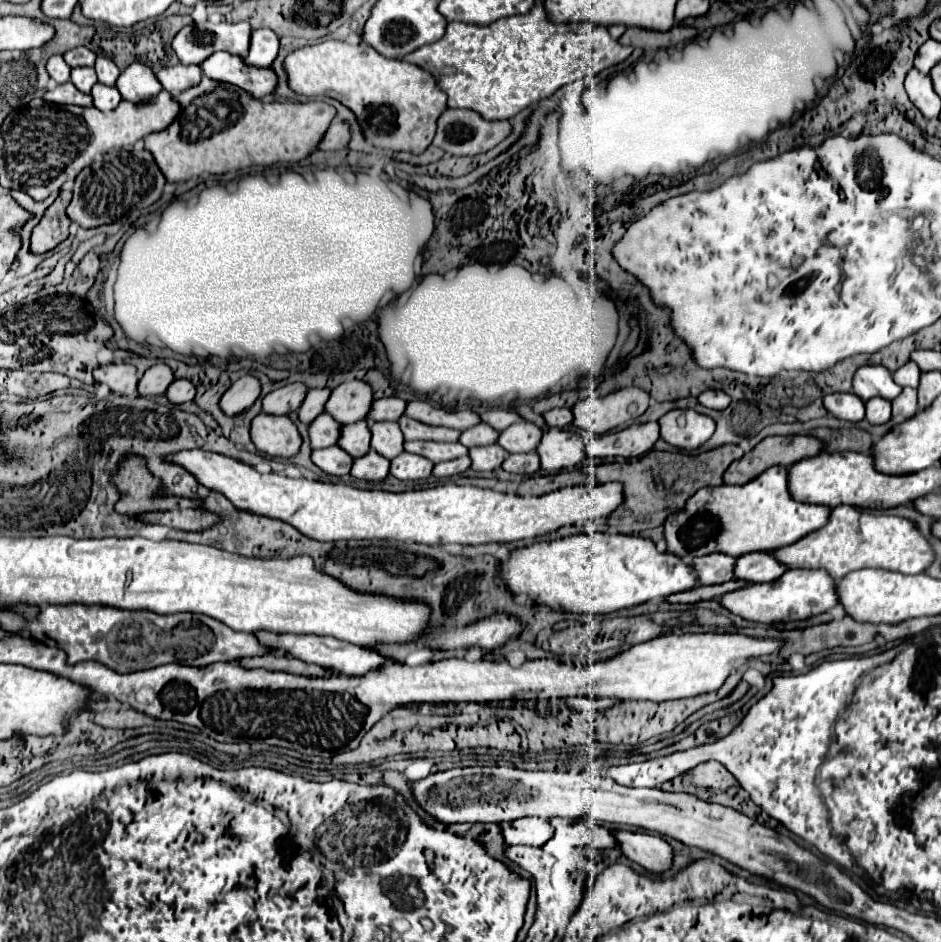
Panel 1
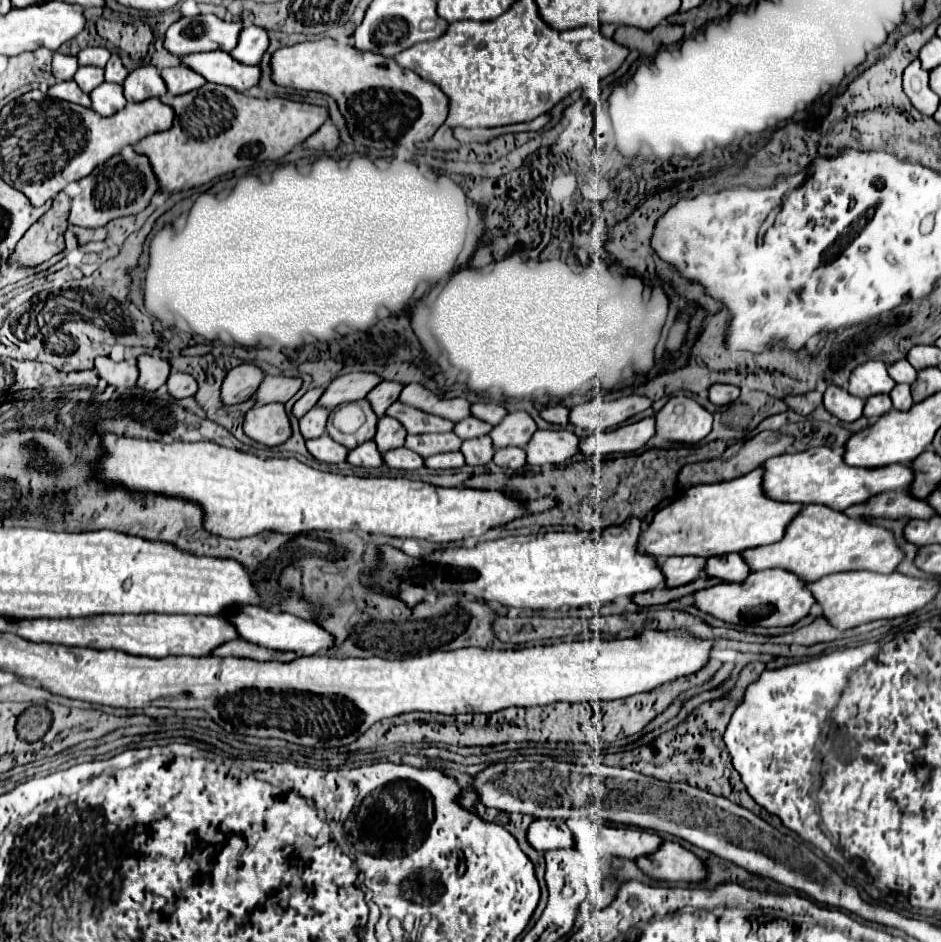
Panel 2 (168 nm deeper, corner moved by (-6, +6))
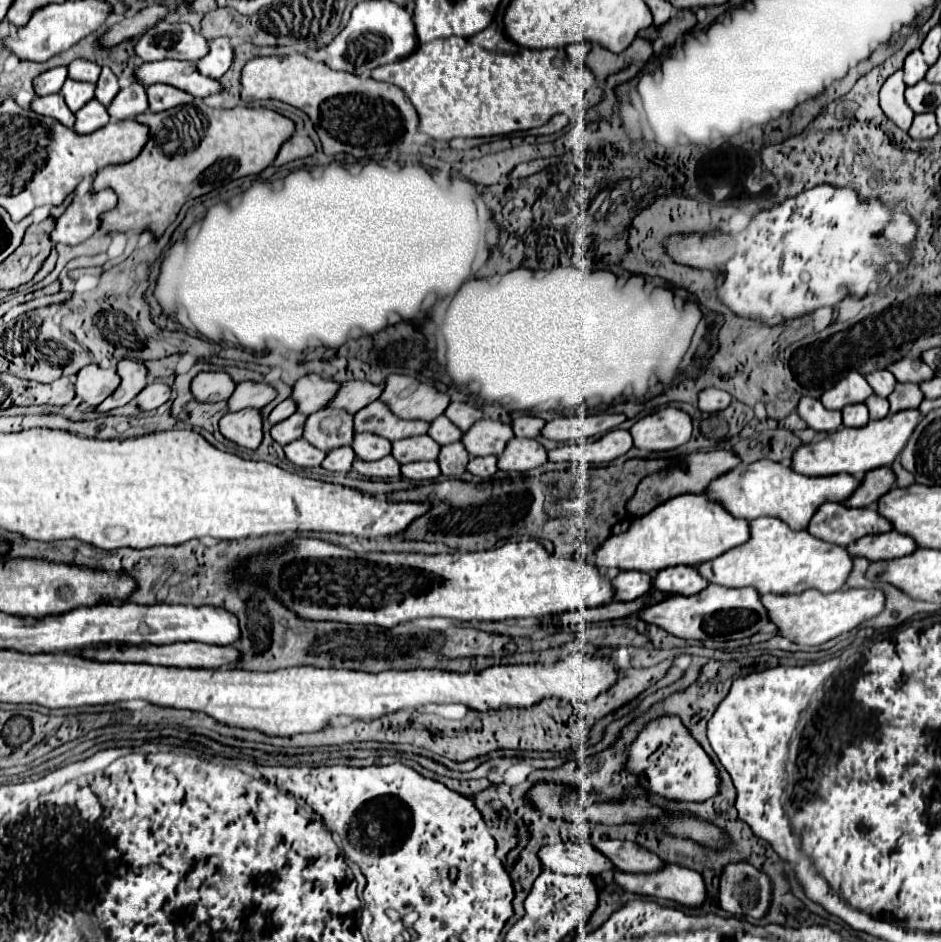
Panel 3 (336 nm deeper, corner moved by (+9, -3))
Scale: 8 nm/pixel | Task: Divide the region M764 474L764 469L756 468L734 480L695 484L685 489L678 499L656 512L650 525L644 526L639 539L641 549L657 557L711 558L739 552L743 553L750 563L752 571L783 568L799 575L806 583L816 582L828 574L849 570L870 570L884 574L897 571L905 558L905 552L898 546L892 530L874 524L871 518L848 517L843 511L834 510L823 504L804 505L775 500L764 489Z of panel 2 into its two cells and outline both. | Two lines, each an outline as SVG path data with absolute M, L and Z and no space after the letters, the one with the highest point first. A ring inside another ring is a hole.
M756 468L734 480L685 489L678 499L656 512L650 525L644 526L639 539L641 549L657 557L711 558L780 542L805 505L771 497L764 489L764 474L764 469Z
M823 504L805 505L803 513L788 525L787 533L780 542L746 550L743 555L752 571L783 568L799 575L806 583L816 582L828 574L849 570L892 574L905 558L904 549L898 546L894 532L889 528L874 524L871 518L848 517L843 511Z

